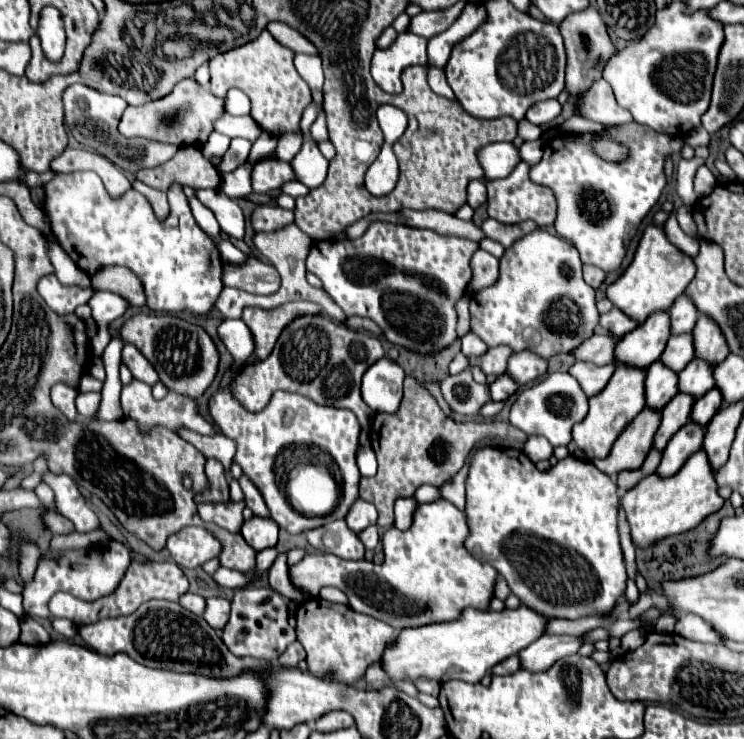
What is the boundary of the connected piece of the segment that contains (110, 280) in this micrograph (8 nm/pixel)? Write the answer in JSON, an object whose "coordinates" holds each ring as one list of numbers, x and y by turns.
{"coordinates":[[108,267,106,271,100,271,96,277,92,277,92,287,98,291,118,293,122,299,128,301,130,307,144,305,142,285,124,267]]}

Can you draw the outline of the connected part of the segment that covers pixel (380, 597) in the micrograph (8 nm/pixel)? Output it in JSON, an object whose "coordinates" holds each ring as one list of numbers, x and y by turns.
{"coordinates":[[446,499,420,503,414,511,410,529,400,531,400,529,390,527,384,533,382,537,384,563,382,565,374,565,362,559,348,561,330,553,308,553,298,565,292,567,292,581,296,587,306,587,312,595,318,595,322,587,338,587,340,591,348,595,348,603,354,611,380,619,394,629,456,621,466,607,488,611,490,601,494,597,496,581,498,581,498,573,494,571,494,567,486,563,478,563,478,559,474,559,462,545,462,537,466,537,466,517,456,505,452,505]]}

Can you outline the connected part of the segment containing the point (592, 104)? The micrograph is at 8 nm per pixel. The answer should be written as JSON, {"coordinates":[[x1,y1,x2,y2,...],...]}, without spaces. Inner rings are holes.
{"coordinates":[[604,79,596,81,590,87,590,91,586,91,582,95,576,111,584,119,590,119,596,123,606,123,606,125,620,125,633,121,630,111,618,107,618,103,614,101,614,93]]}

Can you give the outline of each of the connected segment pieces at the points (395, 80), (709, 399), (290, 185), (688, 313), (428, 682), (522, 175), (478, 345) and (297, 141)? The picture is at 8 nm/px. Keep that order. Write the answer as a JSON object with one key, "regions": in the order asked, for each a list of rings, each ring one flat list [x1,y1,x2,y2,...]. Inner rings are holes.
{"regions":[[[400,33,388,49,376,49,372,57,372,77,386,93,402,91,402,71,410,65,426,65,426,39]],[[710,389,706,395,702,395,702,399,696,399,694,407,692,407,692,415,690,419,702,427,706,427,706,423,716,415,716,411,722,407,722,395,718,395,718,391]],[[286,181,284,185,282,185,282,193,286,193,286,195,290,195,290,197,300,197,300,195,306,195,308,193,308,187,306,185,302,185,300,181]],[[680,295,676,299,676,303,670,307,668,315,670,315,670,331,672,331,672,335,690,333,694,329,696,319,698,319,698,311,690,303,690,299,686,299,686,295]],[[420,679,416,683,416,687,418,687,420,693,428,693,432,697,438,697,438,693,440,693,440,685,436,681,432,681,432,679]],[[518,163,506,179,486,181,486,187,488,187,488,217,492,217,500,223,506,223,506,225,522,223,526,219,532,219,538,227,548,227,548,225,554,223,554,219,556,219,554,191,550,187,532,183,526,175,528,169,530,169,530,165]],[[466,333,462,337,462,353,464,355,482,355,482,351,486,351,486,349,488,349,488,345,482,339,478,339,476,335]],[[282,135,278,139,274,155,280,161,292,161,292,157,300,151,300,147,302,147,302,135]]]}

